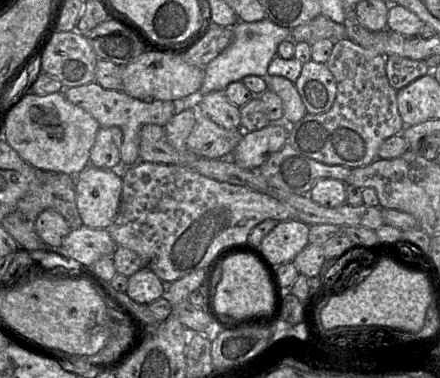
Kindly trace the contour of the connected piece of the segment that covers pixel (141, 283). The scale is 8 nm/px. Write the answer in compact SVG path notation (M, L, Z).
M148 267L128 277L126 294L135 302L150 304L166 292L166 284Z

